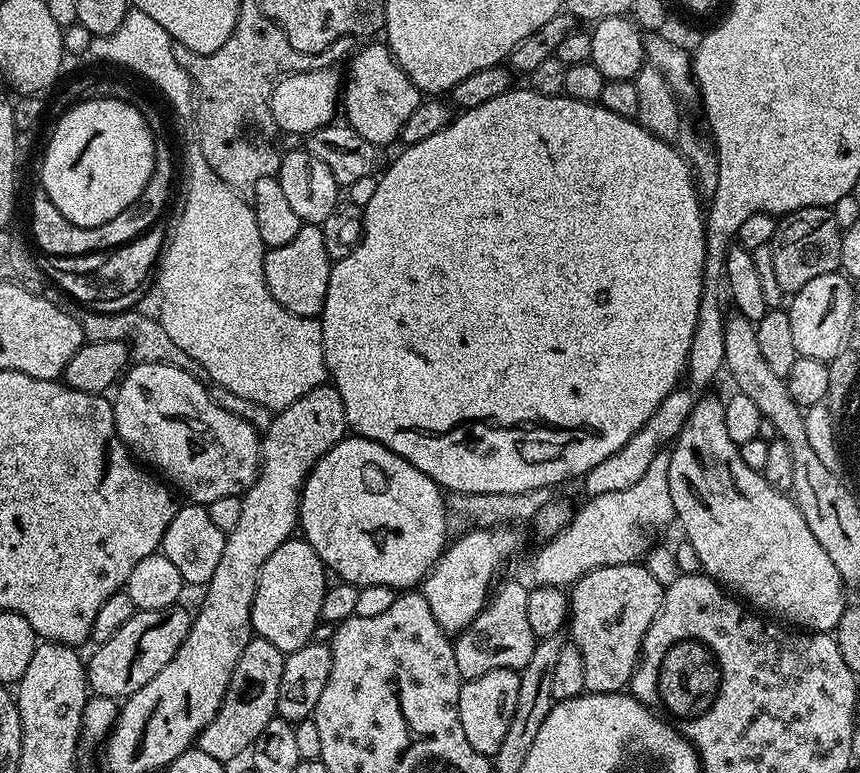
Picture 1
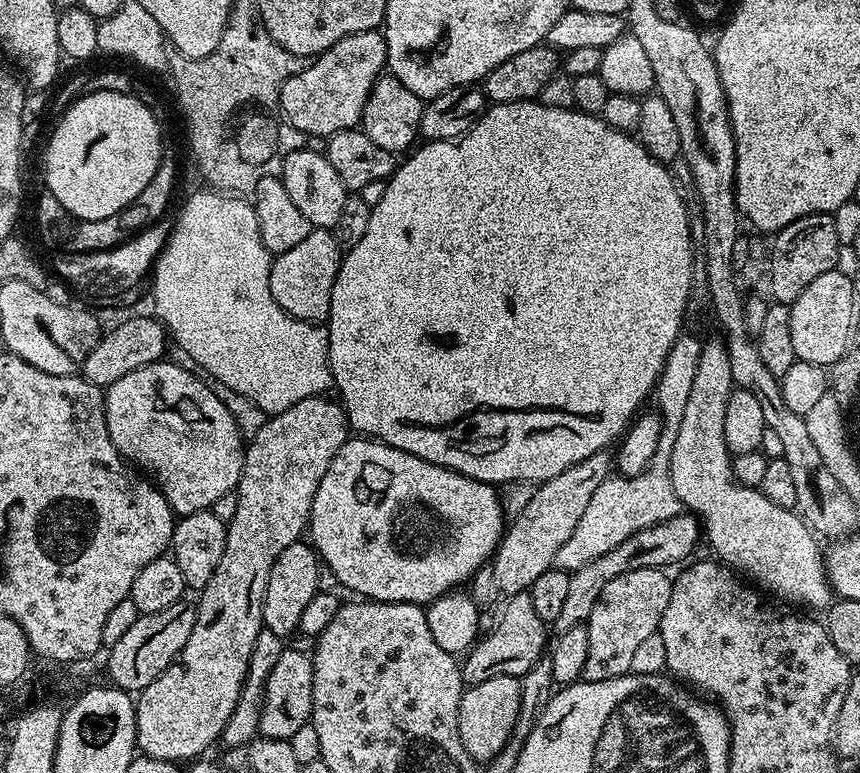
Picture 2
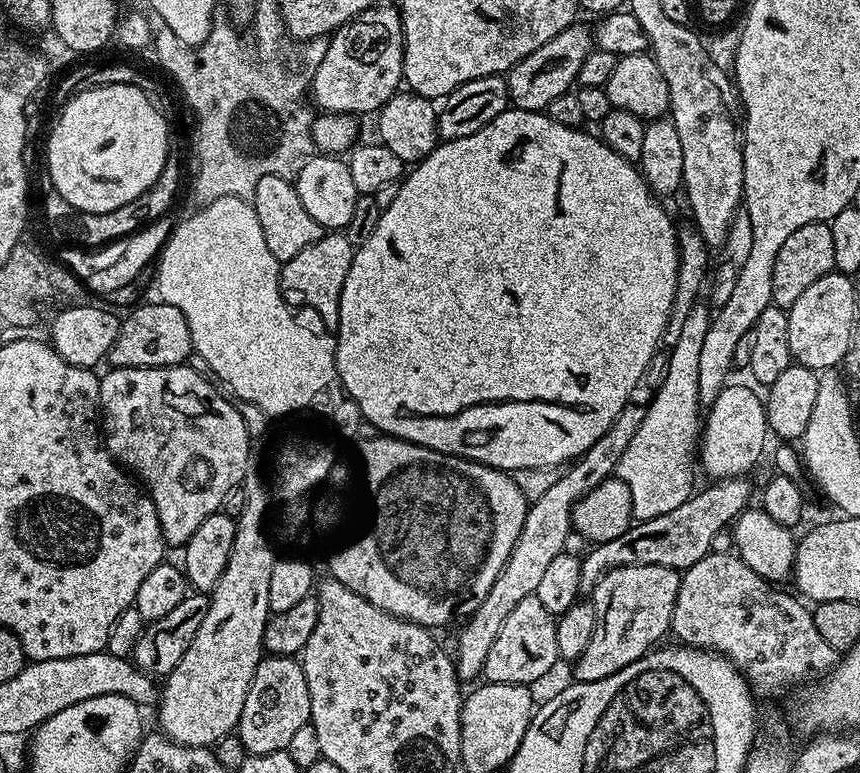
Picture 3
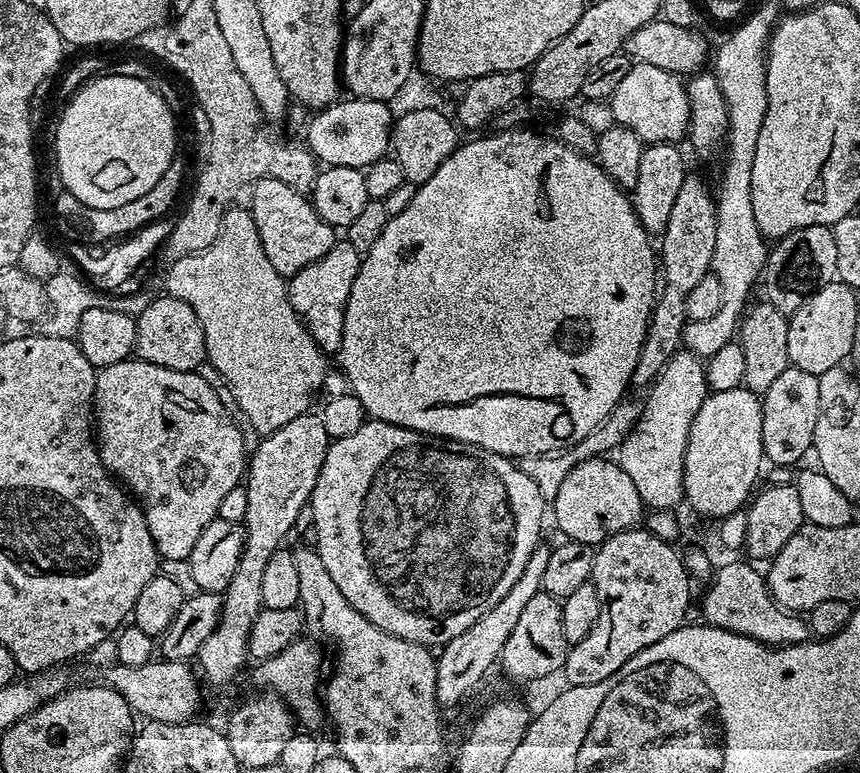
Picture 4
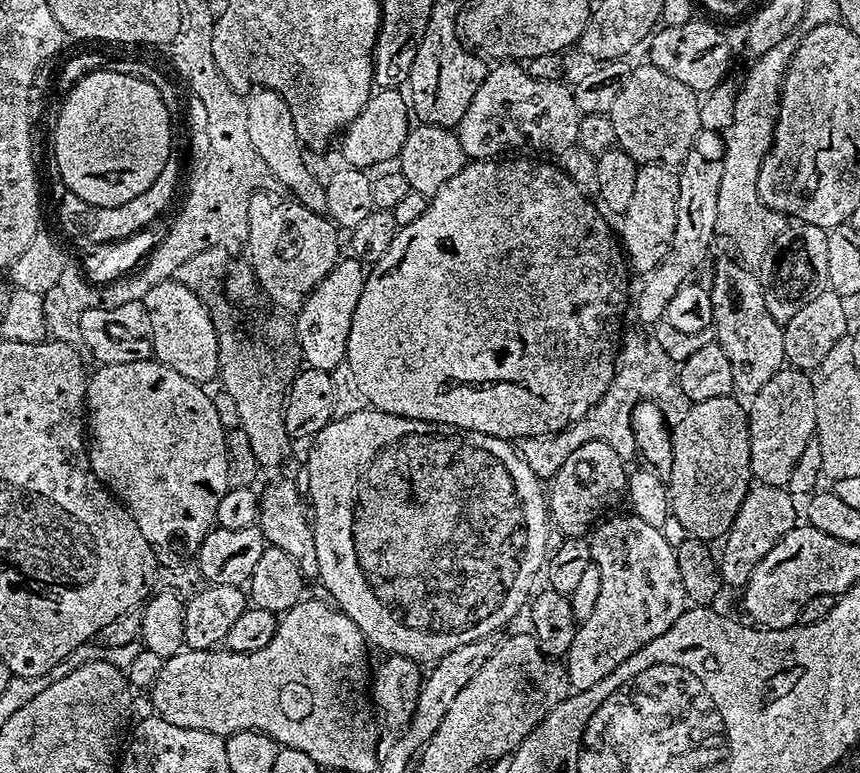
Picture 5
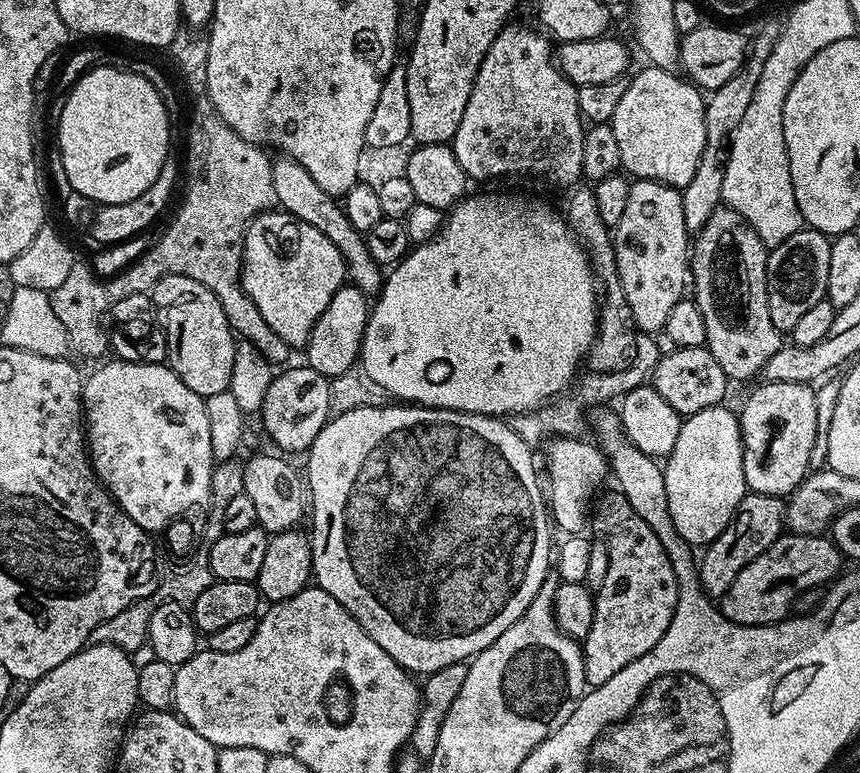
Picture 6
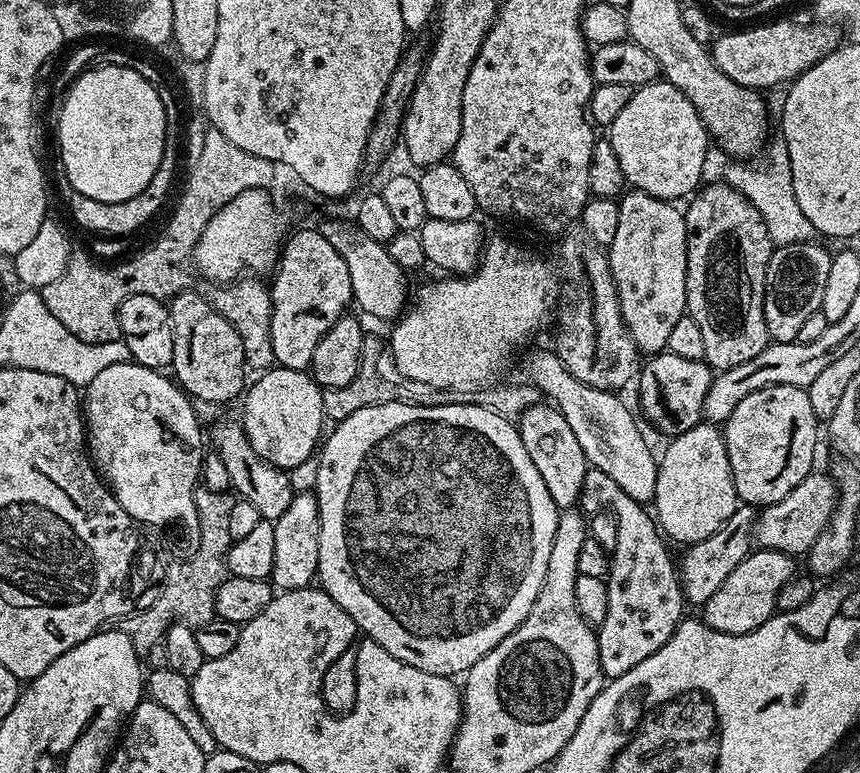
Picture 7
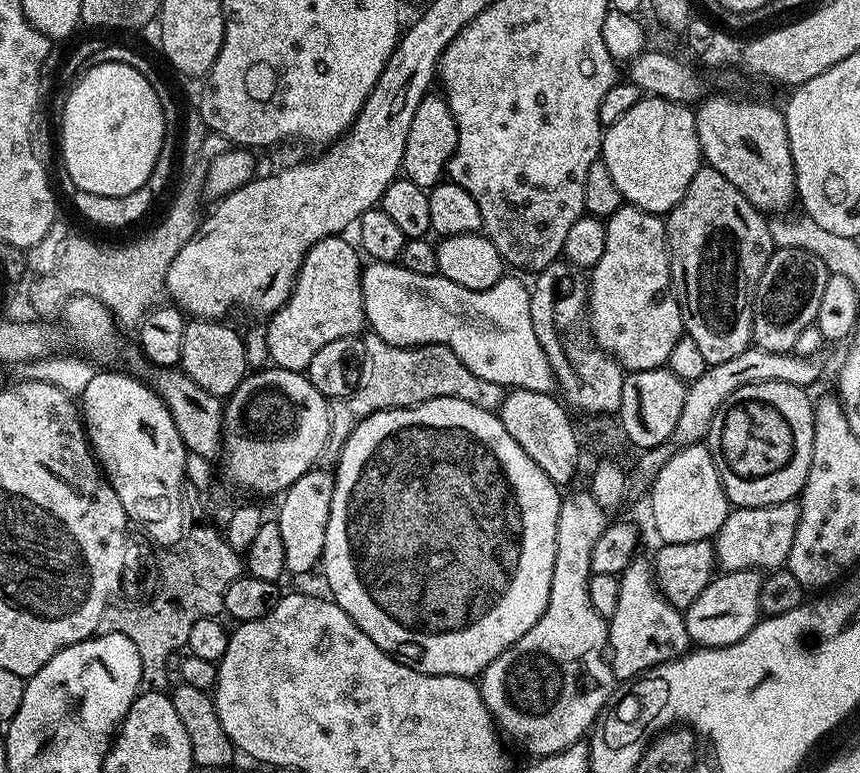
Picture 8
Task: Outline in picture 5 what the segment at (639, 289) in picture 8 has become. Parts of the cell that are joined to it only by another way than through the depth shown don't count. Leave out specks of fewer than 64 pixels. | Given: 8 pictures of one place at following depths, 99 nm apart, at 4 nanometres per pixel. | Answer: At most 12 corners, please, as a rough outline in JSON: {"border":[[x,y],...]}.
{"border":[[641,164],[618,238],[633,273],[671,250],[679,178]]}

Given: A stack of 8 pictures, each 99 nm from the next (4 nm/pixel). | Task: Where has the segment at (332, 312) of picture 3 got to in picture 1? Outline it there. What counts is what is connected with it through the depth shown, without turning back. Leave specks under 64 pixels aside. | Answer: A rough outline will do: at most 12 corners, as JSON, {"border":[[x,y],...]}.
{"border":[[318,224],[265,251],[270,294],[319,317],[333,263]]}

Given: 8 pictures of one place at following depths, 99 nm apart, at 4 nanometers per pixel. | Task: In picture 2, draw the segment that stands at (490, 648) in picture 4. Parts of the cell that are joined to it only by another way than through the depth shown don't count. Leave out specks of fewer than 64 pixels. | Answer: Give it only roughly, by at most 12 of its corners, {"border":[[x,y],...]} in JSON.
{"border":[[598,451],[543,481],[490,562],[503,597],[555,565],[614,468]]}

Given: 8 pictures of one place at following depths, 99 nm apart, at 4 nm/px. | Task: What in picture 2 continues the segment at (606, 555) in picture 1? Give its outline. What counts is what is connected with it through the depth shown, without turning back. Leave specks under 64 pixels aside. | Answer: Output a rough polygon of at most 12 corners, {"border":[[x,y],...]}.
{"border":[[682,332],[654,389],[662,432],[640,475],[599,484],[555,567],[576,571],[681,513],[669,460],[701,339]]}

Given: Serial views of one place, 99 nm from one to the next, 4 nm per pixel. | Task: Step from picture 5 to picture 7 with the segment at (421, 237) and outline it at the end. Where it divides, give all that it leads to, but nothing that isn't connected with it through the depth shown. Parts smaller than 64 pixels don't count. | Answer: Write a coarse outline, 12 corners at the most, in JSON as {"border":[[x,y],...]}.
{"border":[[500,236],[415,289],[390,360],[488,386],[553,315],[558,276]]}

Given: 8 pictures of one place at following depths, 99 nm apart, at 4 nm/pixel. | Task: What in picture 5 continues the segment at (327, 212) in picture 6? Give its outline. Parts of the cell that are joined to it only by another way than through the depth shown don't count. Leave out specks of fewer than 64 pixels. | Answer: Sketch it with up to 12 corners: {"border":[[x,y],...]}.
{"border":[[247,95],[246,131],[273,181],[327,213],[325,181],[304,161],[286,98]]}

